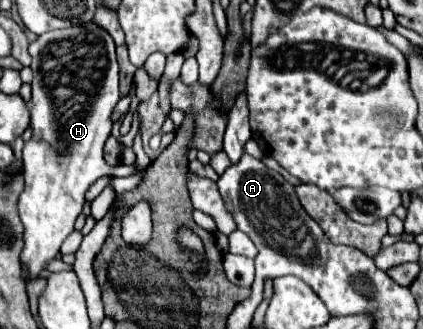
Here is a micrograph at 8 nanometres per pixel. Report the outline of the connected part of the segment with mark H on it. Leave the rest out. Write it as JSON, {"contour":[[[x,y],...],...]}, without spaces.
{"contour":[[[96,23],[56,29],[30,43],[30,57],[34,71],[30,127],[34,135],[22,151],[24,191],[18,197],[18,215],[24,225],[20,263],[28,271],[28,281],[34,281],[56,259],[60,245],[74,231],[88,187],[108,173],[127,177],[135,164],[114,169],[102,157],[112,127],[112,111],[120,101],[119,65],[112,37]]]}

